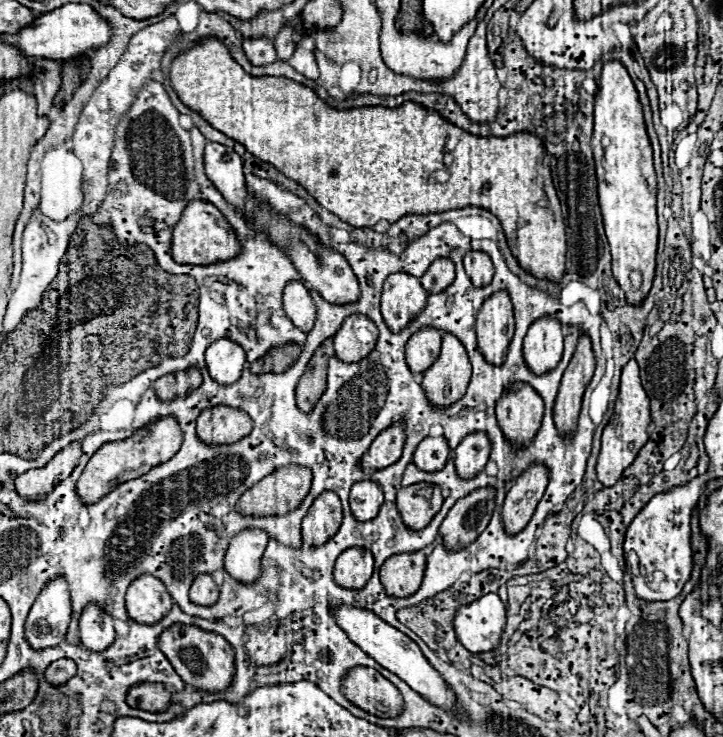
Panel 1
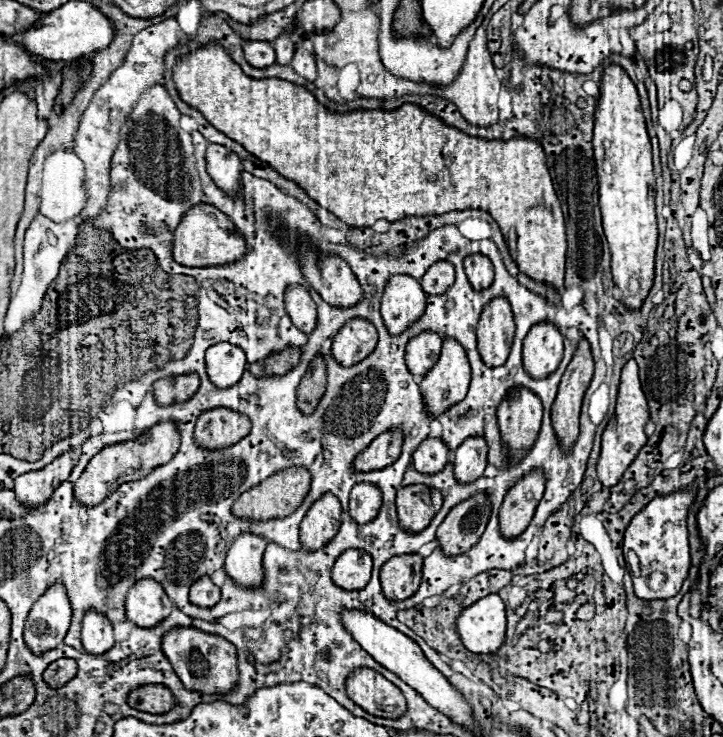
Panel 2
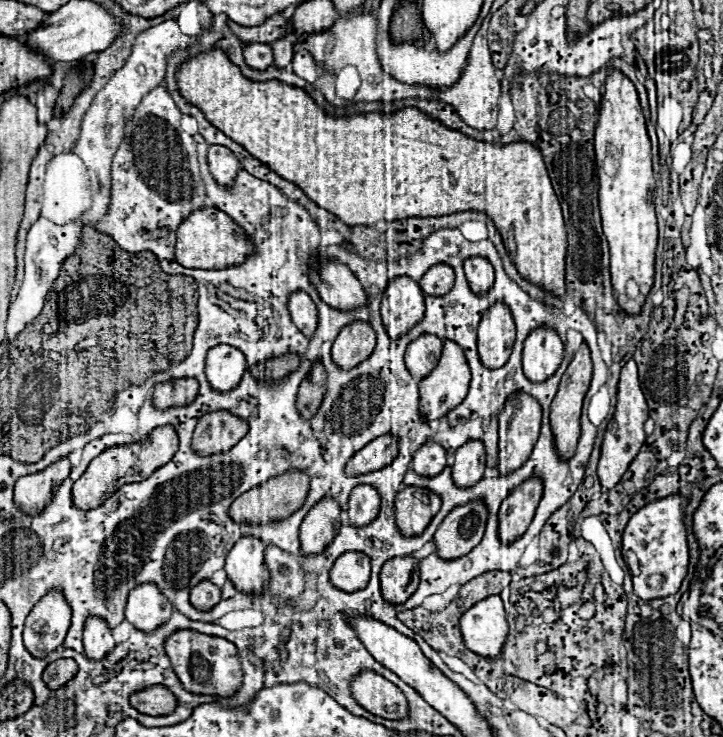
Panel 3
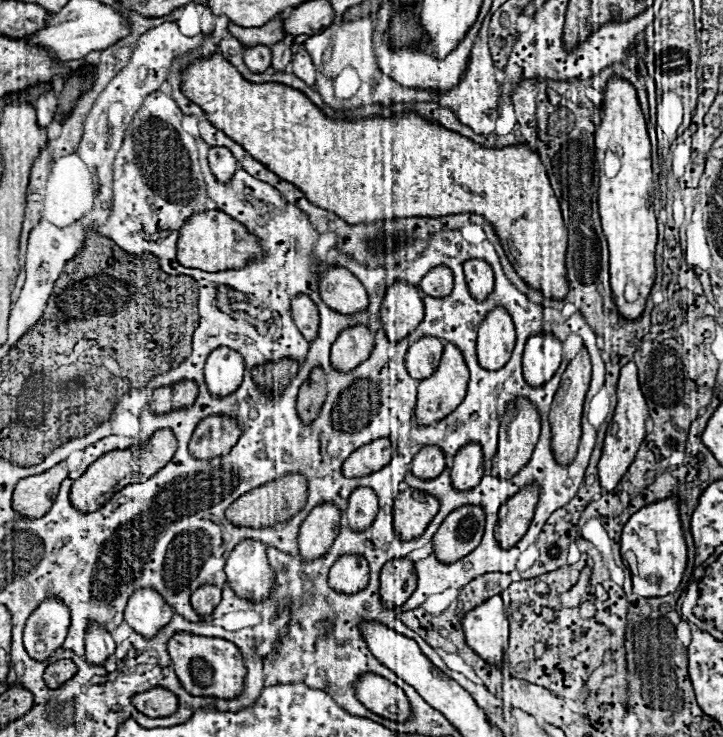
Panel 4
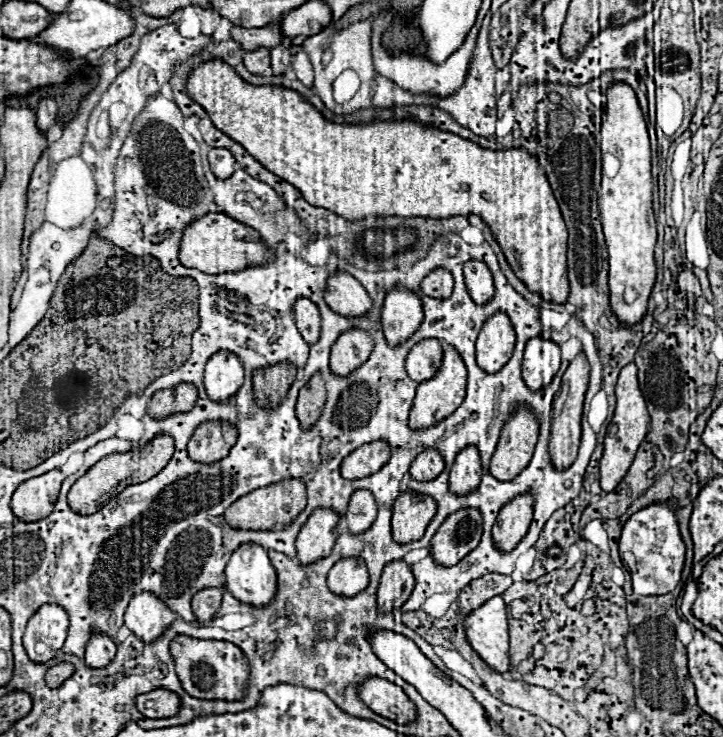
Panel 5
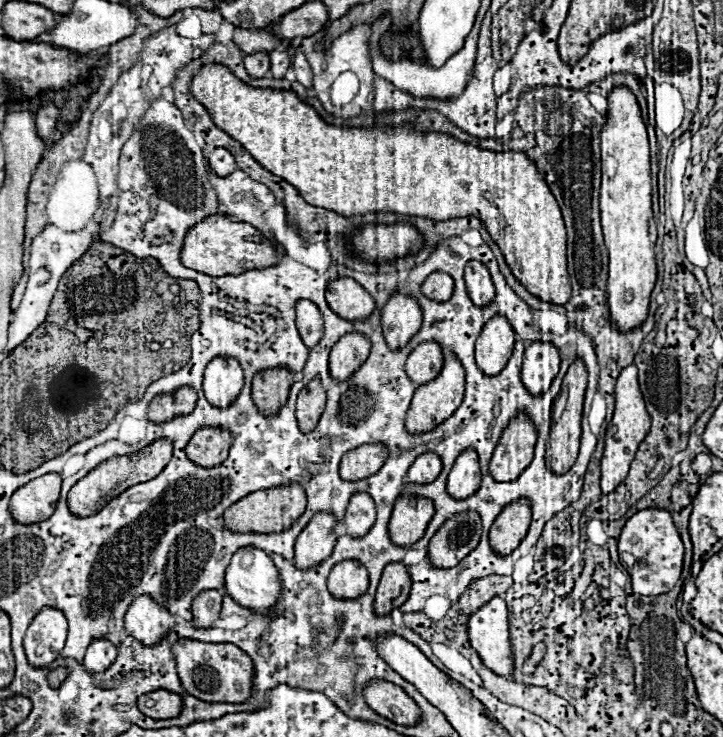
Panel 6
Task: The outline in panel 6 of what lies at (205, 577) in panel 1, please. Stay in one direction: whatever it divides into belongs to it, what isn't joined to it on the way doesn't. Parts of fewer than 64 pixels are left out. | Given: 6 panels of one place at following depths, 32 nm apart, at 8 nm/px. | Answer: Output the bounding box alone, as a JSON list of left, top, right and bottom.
[192,590,222,628]

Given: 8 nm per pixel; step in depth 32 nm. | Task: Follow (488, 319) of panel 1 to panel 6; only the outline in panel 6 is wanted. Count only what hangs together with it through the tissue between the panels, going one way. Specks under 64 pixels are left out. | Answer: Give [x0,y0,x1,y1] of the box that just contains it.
[476,316,514,374]

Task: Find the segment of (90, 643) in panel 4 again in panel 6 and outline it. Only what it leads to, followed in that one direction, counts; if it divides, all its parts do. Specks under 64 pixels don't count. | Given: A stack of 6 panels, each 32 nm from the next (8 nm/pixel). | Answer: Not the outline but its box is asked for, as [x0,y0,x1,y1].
[82,638,118,672]

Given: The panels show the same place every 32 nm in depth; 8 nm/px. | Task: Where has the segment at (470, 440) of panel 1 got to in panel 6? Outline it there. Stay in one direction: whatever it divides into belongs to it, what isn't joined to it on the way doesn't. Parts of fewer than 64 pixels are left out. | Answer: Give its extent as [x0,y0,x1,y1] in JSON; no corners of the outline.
[446,448,482,498]

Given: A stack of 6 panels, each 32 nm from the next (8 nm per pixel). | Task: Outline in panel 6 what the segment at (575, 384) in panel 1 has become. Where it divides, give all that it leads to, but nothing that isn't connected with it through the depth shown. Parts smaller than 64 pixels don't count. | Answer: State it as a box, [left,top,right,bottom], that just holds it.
[546,358,588,472]

